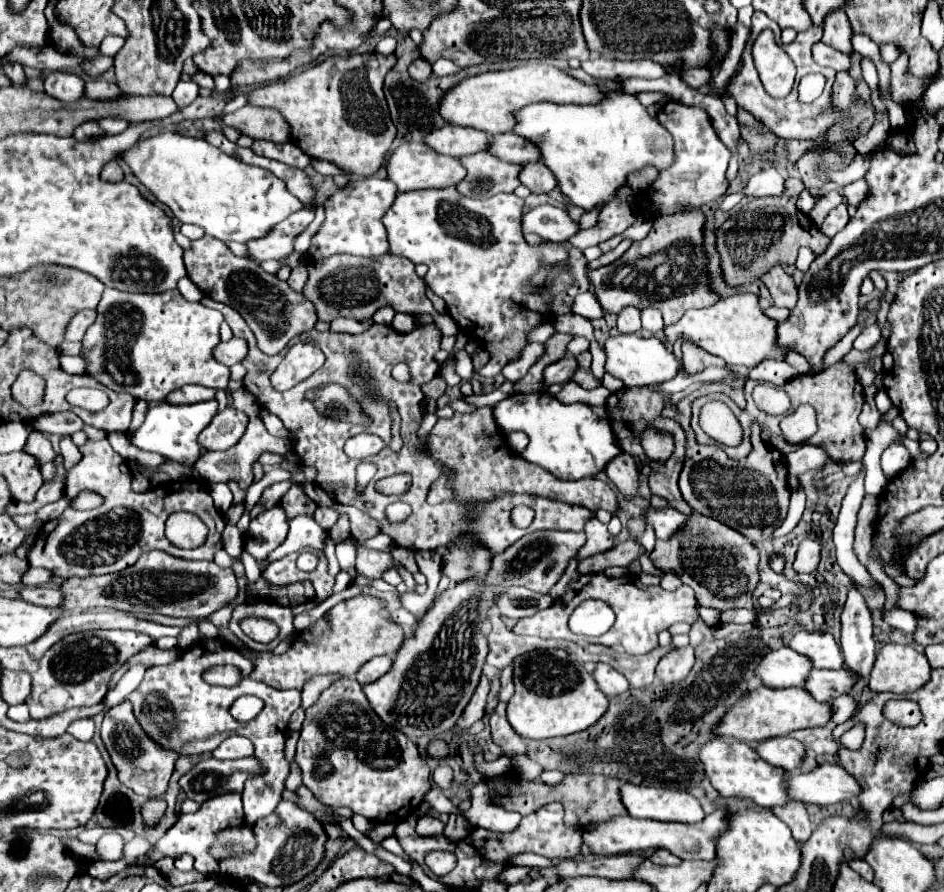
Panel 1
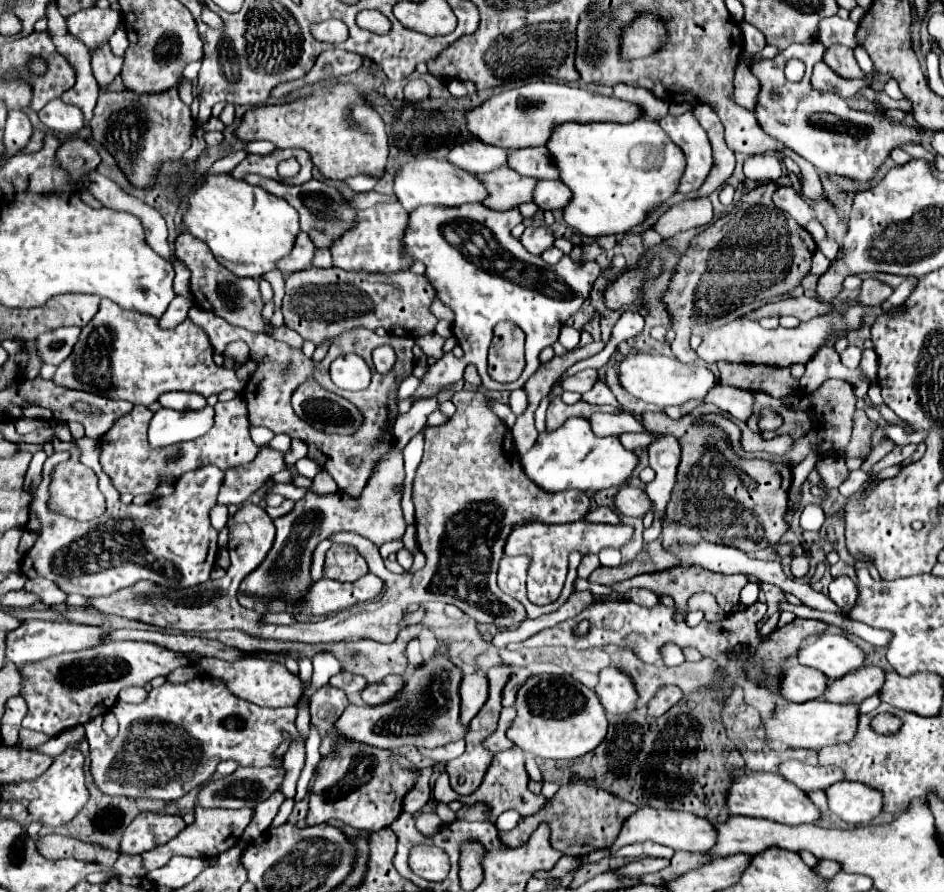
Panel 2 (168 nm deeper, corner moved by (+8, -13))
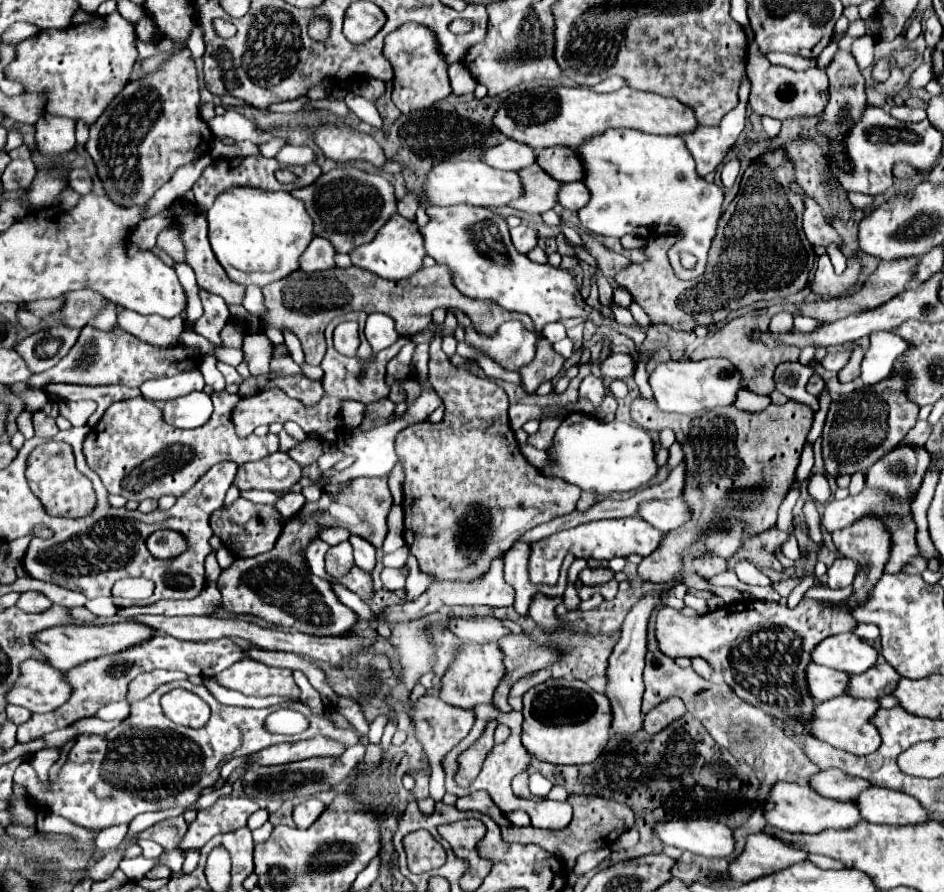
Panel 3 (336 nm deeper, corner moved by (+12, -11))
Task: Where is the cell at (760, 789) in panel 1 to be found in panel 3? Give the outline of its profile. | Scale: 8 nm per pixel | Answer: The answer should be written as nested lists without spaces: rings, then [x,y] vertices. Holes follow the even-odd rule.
[[[777,781],[771,787],[763,805],[763,817],[769,825],[775,825],[789,833],[819,833],[829,827],[849,829],[861,821],[859,811],[853,803],[827,799],[815,793],[807,783],[789,783],[789,781]]]

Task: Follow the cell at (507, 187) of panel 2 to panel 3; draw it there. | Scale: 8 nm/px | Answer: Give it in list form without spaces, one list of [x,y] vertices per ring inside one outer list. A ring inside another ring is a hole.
[[[525,167],[519,171],[523,193],[519,199],[513,199],[509,207],[527,211],[527,213],[545,213],[557,205],[557,187],[561,183],[553,181],[541,167]]]

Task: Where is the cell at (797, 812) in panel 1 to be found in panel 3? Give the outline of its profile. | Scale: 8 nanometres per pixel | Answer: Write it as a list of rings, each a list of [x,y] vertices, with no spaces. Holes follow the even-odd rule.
[[[809,855],[809,861],[815,863],[817,867],[821,867],[821,869],[841,869],[843,867],[835,859],[829,859],[829,857],[823,857],[823,855]]]

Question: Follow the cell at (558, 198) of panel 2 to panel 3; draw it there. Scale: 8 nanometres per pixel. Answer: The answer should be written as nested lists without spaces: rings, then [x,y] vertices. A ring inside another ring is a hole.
[[[581,181],[565,183],[563,187],[559,187],[557,201],[569,211],[579,211],[589,201],[589,191],[585,191],[585,185]]]

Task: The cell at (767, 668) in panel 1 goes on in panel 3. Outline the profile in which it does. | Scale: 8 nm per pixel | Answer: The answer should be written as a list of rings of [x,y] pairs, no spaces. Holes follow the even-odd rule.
[[[815,663],[807,665],[807,689],[815,701],[825,701],[845,693],[847,675],[843,671],[833,671]]]

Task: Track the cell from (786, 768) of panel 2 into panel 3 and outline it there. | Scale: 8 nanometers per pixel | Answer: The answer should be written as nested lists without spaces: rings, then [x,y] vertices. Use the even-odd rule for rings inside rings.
[[[841,769],[819,771],[809,777],[809,785],[813,787],[813,791],[837,801],[851,801],[859,791],[869,787],[865,779],[847,775]]]

